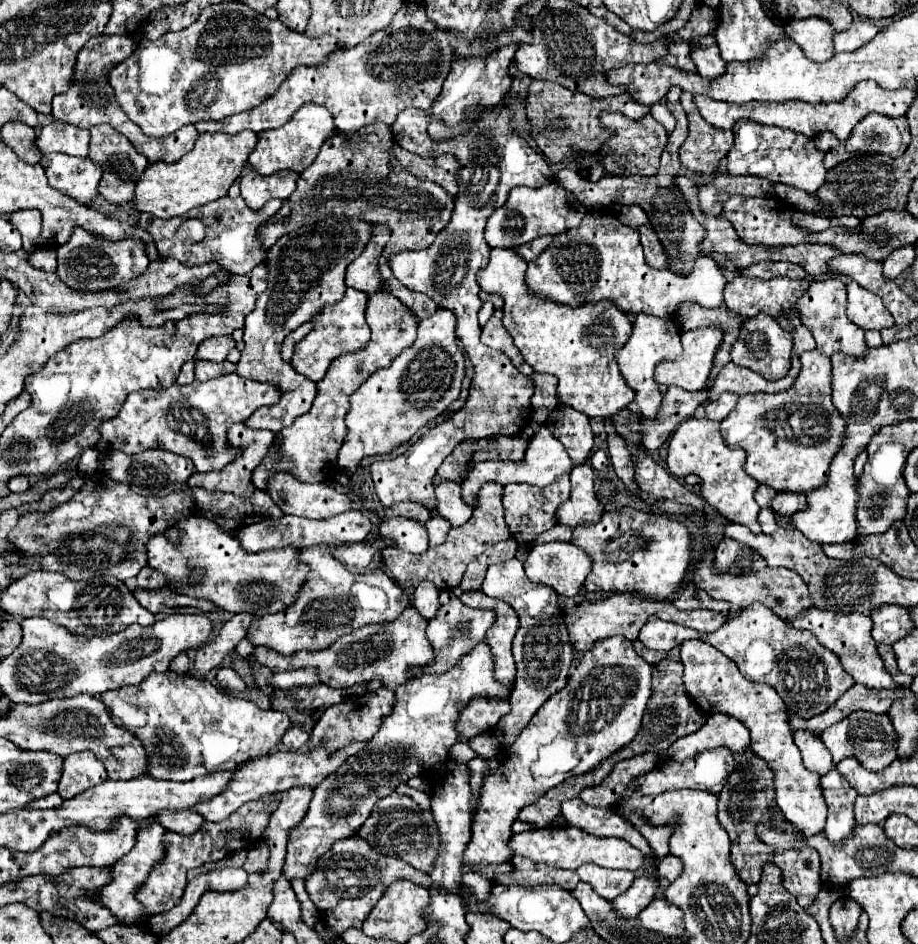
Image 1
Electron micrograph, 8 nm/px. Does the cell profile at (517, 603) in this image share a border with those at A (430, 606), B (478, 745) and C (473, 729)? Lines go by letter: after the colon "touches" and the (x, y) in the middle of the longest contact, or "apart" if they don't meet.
A: apart
B: touches (496, 738)
C: touches (504, 715)

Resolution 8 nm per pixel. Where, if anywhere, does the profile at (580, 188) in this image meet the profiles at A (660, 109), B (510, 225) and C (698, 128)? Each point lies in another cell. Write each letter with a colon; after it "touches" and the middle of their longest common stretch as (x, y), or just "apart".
A: touches (672, 115)
B: touches (572, 192)
C: touches (687, 127)

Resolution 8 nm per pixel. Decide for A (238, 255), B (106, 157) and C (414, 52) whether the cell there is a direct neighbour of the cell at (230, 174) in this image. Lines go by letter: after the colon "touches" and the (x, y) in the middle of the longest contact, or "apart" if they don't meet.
A: touches (183, 214)
B: touches (137, 184)
C: touches (230, 134)

